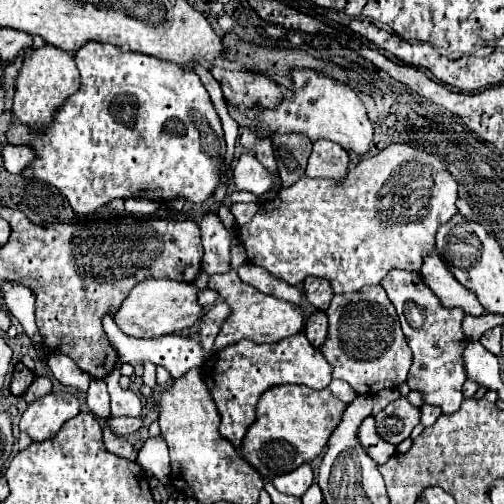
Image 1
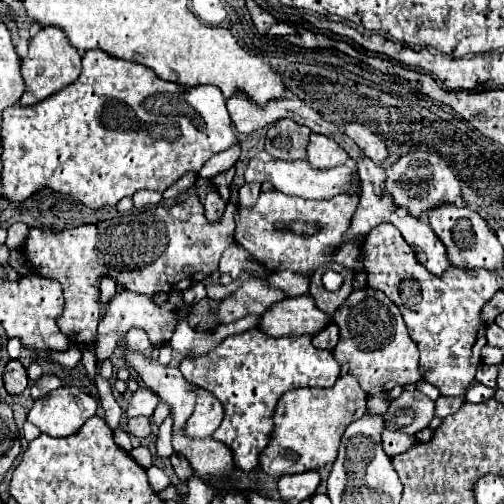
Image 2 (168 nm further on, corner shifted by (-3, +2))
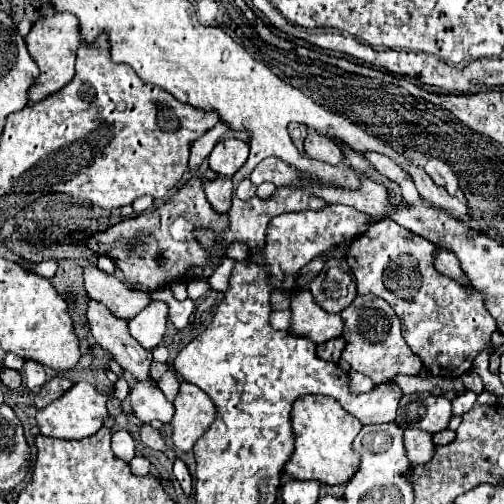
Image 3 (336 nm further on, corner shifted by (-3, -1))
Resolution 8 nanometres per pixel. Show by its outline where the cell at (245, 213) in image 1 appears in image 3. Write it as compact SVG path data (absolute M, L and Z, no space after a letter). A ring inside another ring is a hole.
M246 177L246 179L242 179L240 181L240 185L238 185L238 189L236 189L236 197L238 199L250 199L250 197L254 197L254 185L252 185L252 181Z

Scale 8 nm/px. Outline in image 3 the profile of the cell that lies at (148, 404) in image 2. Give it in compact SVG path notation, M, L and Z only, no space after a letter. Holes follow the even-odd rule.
M136 381L130 389L130 401L136 417L144 423L154 419L170 423L174 415L174 405L164 397L154 381Z

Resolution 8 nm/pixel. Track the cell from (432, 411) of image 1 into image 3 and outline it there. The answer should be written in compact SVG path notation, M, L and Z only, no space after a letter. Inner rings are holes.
M464 391L462 395L458 395L458 397L452 401L452 411L454 411L454 415L462 415L464 411L470 411L474 403L476 403L476 393Z

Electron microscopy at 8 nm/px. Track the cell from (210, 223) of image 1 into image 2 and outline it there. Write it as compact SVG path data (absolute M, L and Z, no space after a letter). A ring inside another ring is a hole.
M210 192L204 200L204 216L208 218L208 222L218 222L224 214L226 202L220 198L218 192Z

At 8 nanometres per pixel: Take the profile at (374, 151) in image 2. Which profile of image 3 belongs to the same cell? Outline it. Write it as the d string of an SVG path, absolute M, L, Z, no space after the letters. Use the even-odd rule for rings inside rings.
M366 153L366 159L370 161L370 165L384 177L388 177L394 183L402 183L404 179L408 179L408 173L404 169L400 169L390 157L380 155L380 153Z

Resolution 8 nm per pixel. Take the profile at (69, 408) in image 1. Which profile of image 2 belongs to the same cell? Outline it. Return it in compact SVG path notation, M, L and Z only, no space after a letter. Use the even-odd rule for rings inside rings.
M62 386L52 394L38 398L28 412L28 422L40 428L40 432L60 438L74 434L92 414L96 414L98 400L80 388Z

